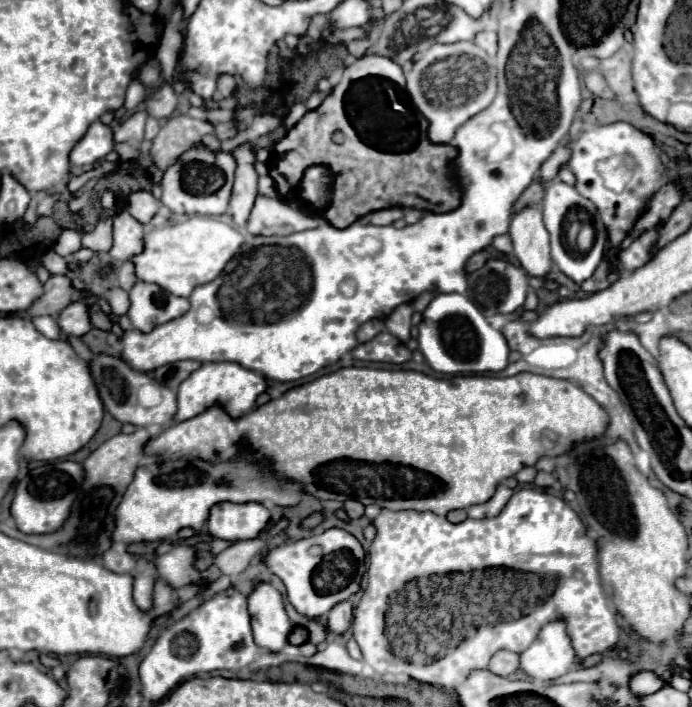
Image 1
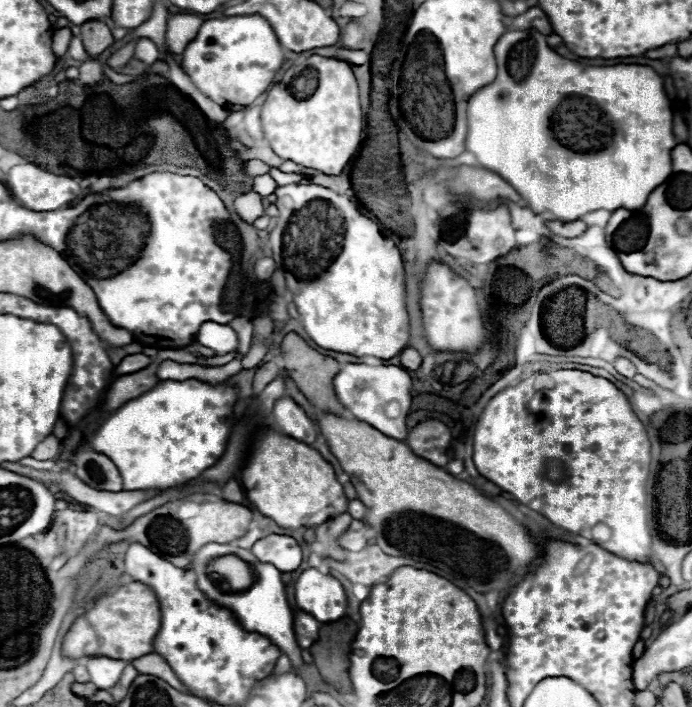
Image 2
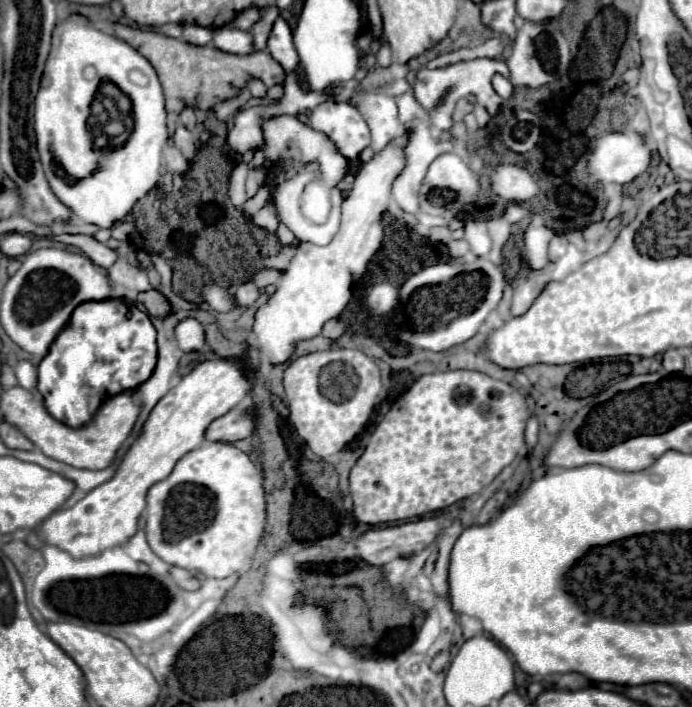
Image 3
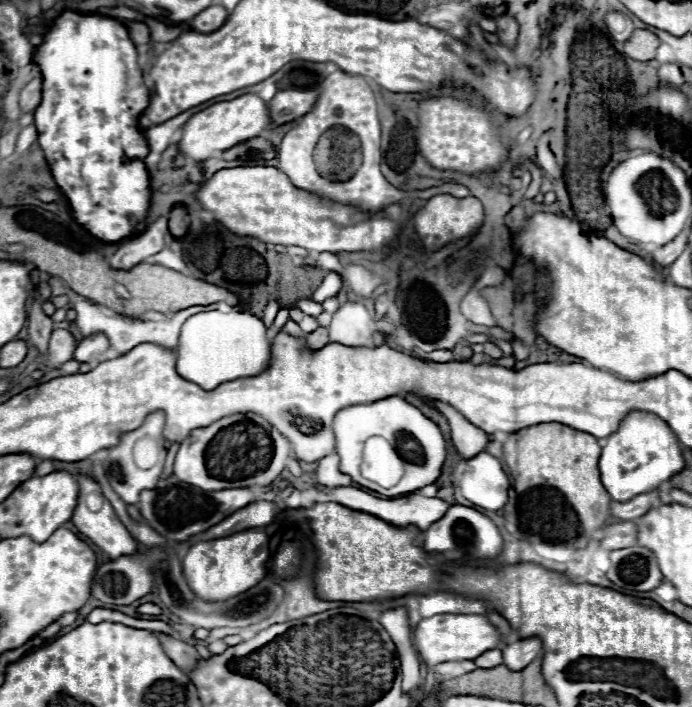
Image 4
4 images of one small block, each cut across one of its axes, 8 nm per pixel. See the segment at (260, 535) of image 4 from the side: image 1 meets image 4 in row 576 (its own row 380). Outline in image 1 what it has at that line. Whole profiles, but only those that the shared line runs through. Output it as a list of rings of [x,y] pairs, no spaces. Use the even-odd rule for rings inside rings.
[[[234,362],[204,364],[194,374],[190,374],[190,378],[186,378],[186,382],[180,384],[180,388],[176,392],[178,410],[172,418],[172,422],[182,422],[182,420],[188,420],[188,418],[194,418],[194,416],[202,414],[206,408],[212,408],[216,404],[222,406],[228,412],[230,418],[242,418],[242,416],[252,412],[252,406],[256,404],[256,398],[264,390],[266,390],[266,380],[252,370],[242,368],[240,364],[234,364]]]

